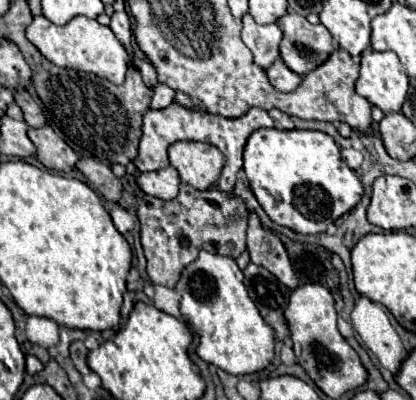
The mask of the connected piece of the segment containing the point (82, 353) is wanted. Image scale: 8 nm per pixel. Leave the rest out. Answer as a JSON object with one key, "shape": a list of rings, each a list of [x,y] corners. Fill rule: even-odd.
{"shape":[[[73,342],[73,344],[71,344],[71,360],[73,360],[75,368],[77,368],[83,376],[91,372],[89,366],[87,366],[87,352],[89,352],[89,350],[85,348],[83,342]]]}

